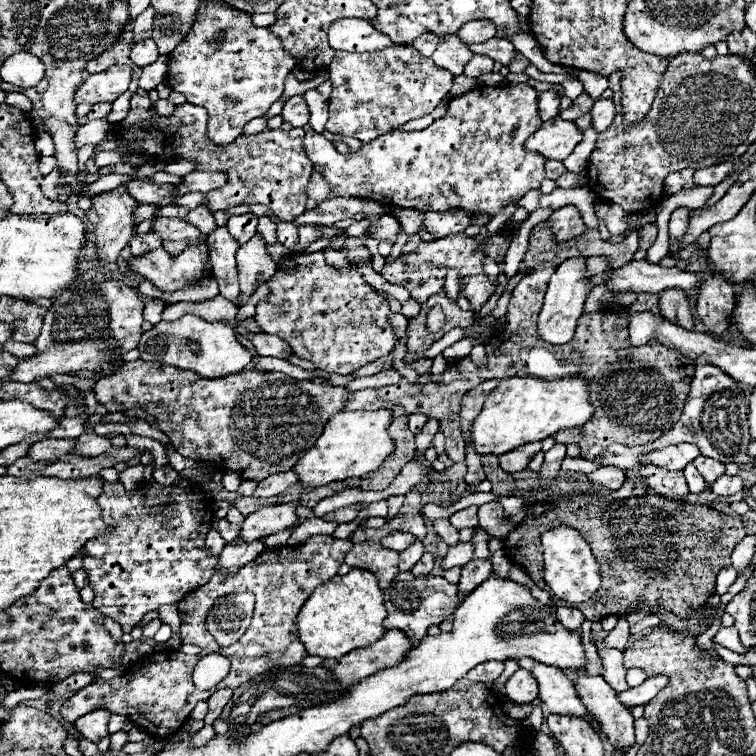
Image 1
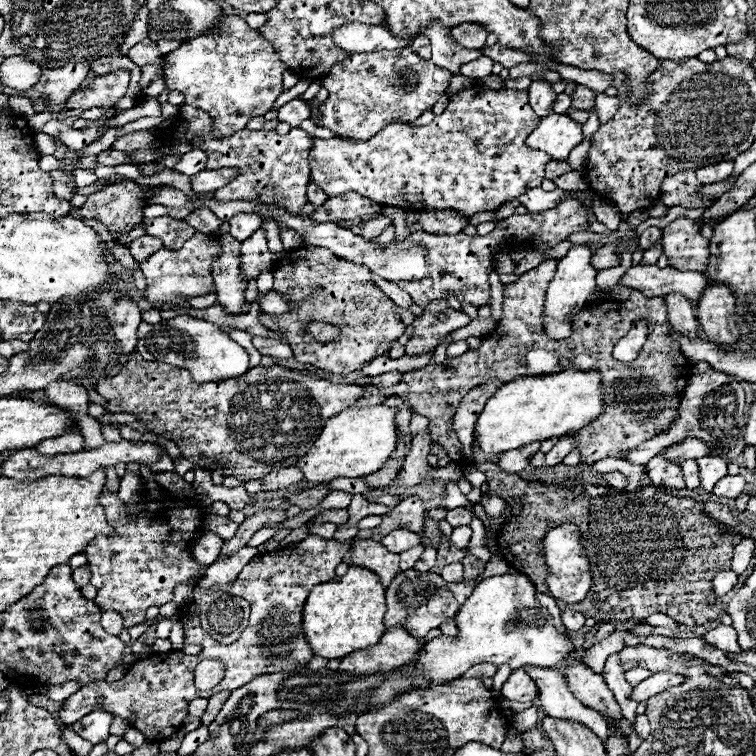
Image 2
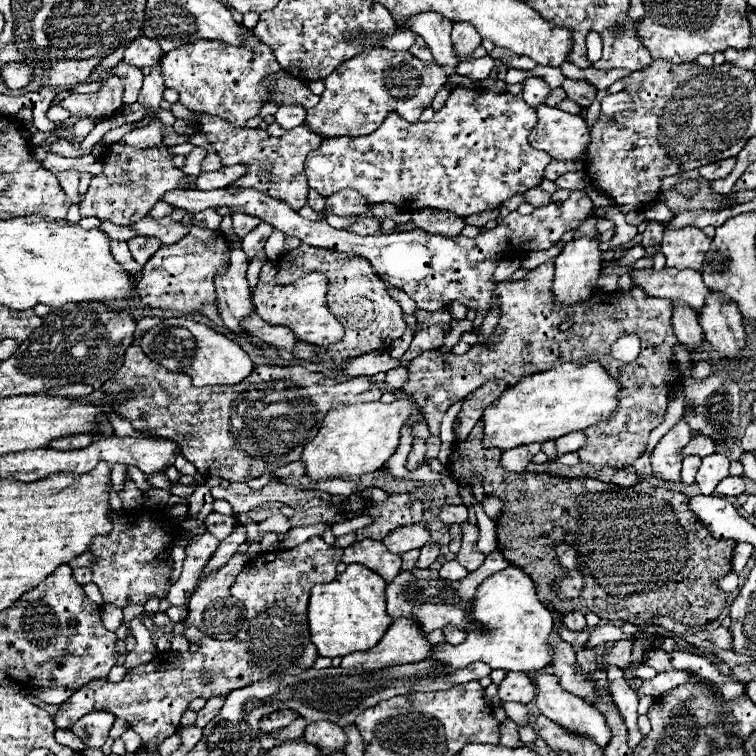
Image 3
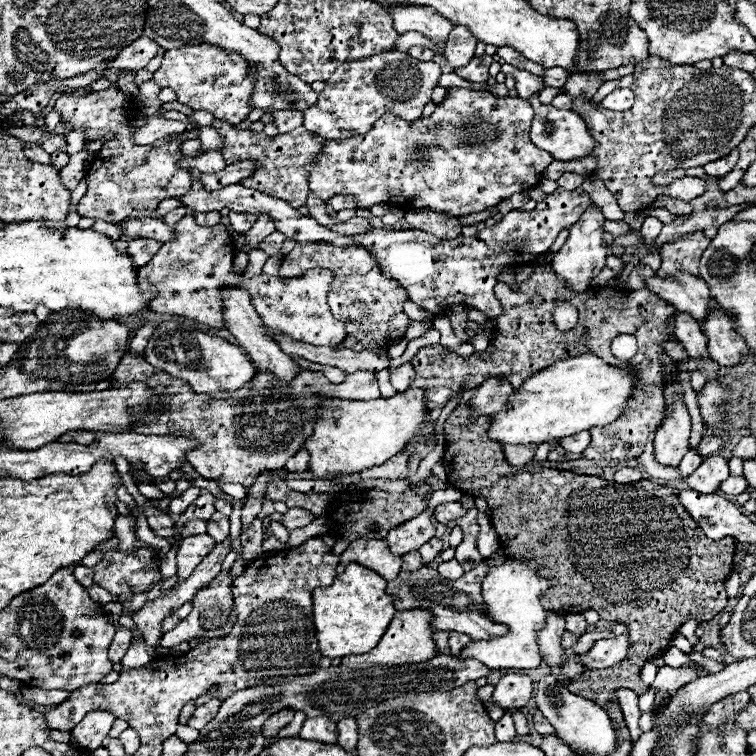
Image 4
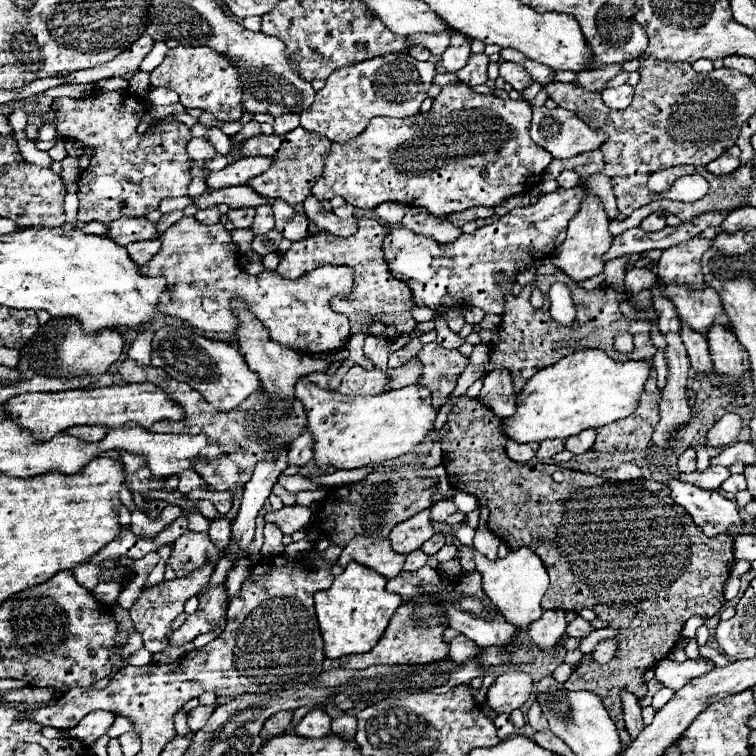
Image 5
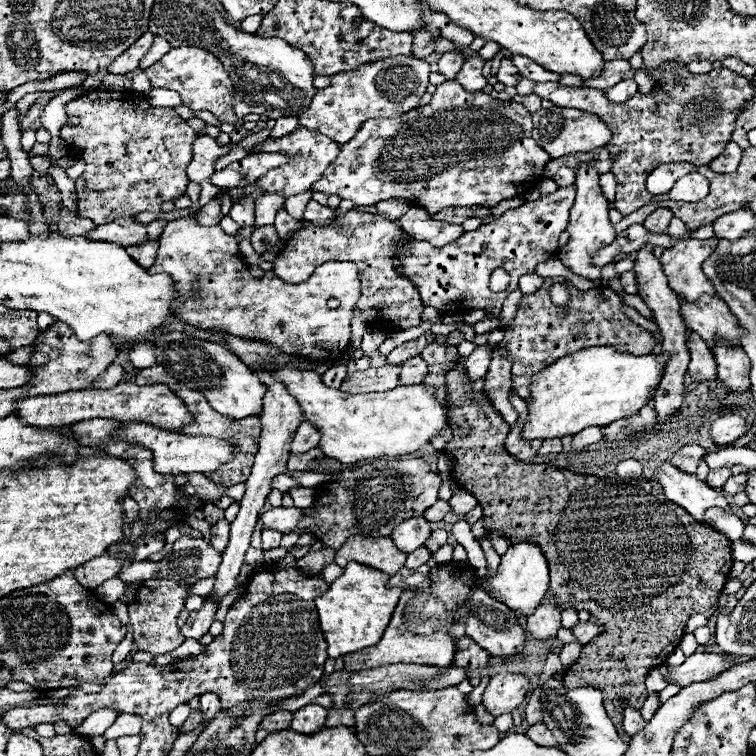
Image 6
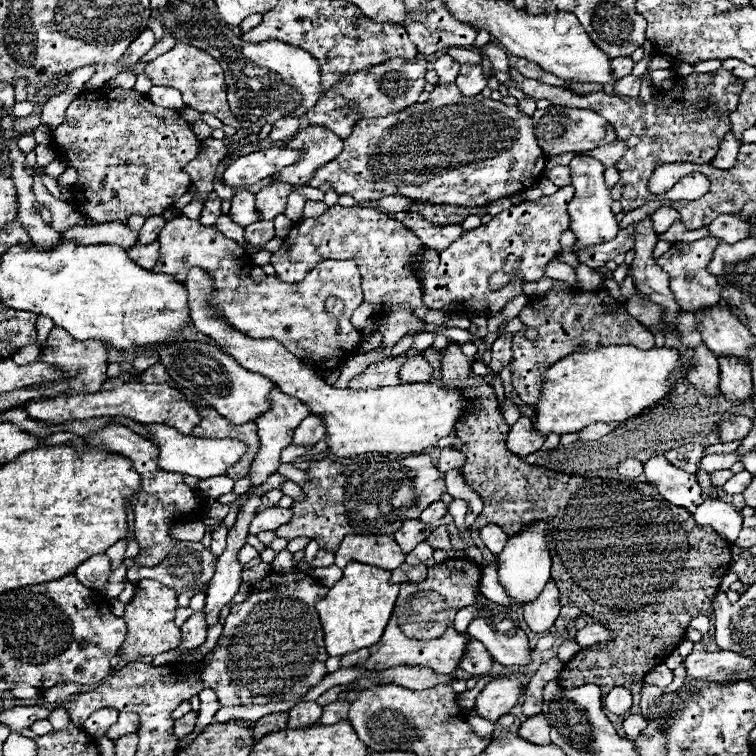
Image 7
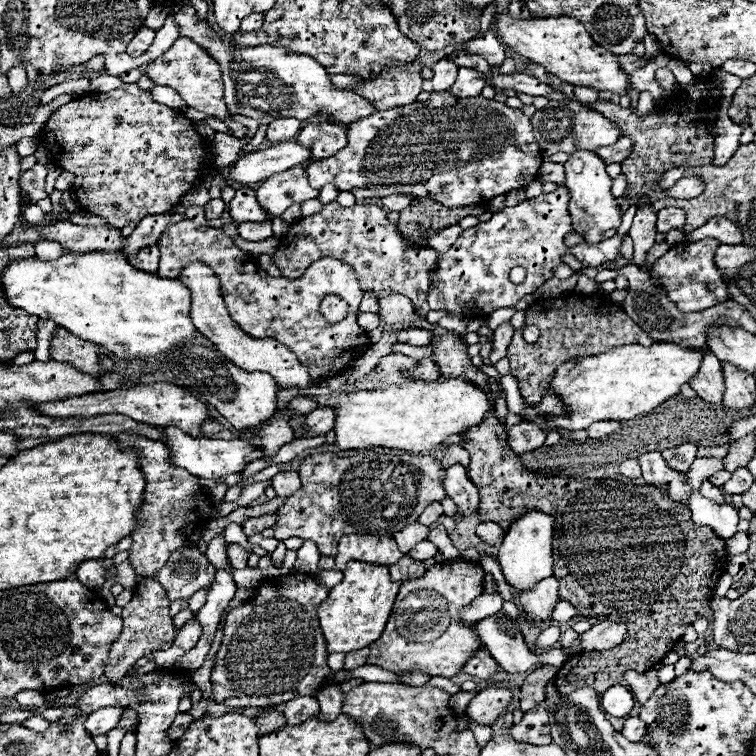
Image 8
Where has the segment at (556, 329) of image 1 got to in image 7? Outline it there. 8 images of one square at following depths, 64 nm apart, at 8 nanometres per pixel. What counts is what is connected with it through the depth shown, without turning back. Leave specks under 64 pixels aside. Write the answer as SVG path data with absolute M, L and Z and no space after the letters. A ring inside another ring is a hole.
M576 156L570 162L570 172L572 172L572 186L576 188L576 194L574 194L572 202L568 204L568 212L570 212L570 230L576 236L572 252L576 254L582 248L604 244L604 242L616 238L618 222L614 220L614 212L610 210L612 196L604 184L604 166L600 162L596 162L594 158ZM578 264L574 270L576 270L576 276L578 276L578 282L580 282L582 290L598 290L604 282L602 274L598 270L592 270L586 264Z

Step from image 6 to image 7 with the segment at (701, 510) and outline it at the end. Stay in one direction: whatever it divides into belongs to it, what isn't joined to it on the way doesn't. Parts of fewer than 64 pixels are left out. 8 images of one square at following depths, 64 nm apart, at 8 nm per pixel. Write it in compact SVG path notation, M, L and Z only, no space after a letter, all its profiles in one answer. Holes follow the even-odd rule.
M652 456L644 464L644 476L650 484L658 488L658 492L672 502L674 506L686 508L690 514L696 512L696 508L706 500L718 500L714 494L706 494L696 476L688 474L676 466L672 466L664 456Z

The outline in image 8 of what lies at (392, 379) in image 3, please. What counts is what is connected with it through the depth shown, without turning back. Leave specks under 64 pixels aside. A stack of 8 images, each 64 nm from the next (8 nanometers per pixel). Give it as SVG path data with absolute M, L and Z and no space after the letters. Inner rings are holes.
M430 358L418 360L418 364L412 372L412 380L438 380L438 378L442 378L442 376L438 372L438 366Z

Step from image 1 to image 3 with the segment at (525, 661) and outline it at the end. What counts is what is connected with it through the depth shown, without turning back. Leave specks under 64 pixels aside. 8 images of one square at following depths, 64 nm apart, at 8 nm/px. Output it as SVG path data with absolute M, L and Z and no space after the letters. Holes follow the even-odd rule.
M536 674L534 680L536 680L536 688L538 688L536 706L538 706L540 714L548 716L550 720L564 726L566 730L574 730L576 734L586 734L586 736L594 738L602 748L608 744L608 740L610 740L608 724L606 724L604 716L594 706L590 706L582 698L576 698L574 694L562 690L562 686L560 686L560 682L558 682L558 678L554 674Z

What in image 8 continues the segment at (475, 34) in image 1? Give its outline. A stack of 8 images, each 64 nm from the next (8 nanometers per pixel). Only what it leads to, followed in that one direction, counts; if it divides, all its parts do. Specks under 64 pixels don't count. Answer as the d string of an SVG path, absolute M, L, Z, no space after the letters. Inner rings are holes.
M442 58L434 64L434 90L448 90L452 86L452 82L456 82L456 74L458 74L458 64L454 64L450 58Z

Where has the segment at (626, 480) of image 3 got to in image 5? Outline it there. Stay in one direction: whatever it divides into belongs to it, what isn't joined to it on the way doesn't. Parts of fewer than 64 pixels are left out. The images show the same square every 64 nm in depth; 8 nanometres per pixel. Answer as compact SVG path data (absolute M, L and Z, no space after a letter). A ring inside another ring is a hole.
M624 462L618 470L616 470L616 478L618 480L638 480L638 478L642 478L642 470L640 470L640 466L636 466L634 462Z

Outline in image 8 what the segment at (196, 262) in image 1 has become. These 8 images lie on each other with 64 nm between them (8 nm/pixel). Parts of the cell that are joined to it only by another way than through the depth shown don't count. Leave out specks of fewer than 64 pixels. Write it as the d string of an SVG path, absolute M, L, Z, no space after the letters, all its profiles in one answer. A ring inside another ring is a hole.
M182 220L182 222L176 222L172 226L168 226L160 240L158 240L158 248L160 248L160 266L158 266L158 276L166 276L166 278L180 278L180 268L188 266L188 262L202 262L206 266L210 266L216 276L220 278L220 292L222 292L222 298L224 298L224 304L228 308L228 314L230 318L252 338L274 338L282 344L286 344L296 356L298 360L302 362L302 366L308 368L308 372L312 374L312 378L316 380L326 380L326 378L334 378L340 370L344 370L352 360L356 360L358 356L364 354L364 350L368 348L368 336L366 332L356 324L356 312L358 312L358 306L360 306L360 300L364 296L364 292L360 290L360 284L358 284L358 278L356 274L352 272L352 266L342 262L342 260L336 260L336 258L320 258L316 260L306 272L302 278L296 278L296 280L288 280L288 278L274 278L274 276L264 276L260 278L256 274L256 266L253 256L240 250L236 244L234 244L232 238L228 238L222 230L218 228L202 228L198 230L198 224L194 224L192 220ZM328 294L336 294L340 296L342 300L348 302L350 310L348 310L348 316L342 320L342 322L336 322L336 324L330 324L322 314L320 314L320 302L324 296Z

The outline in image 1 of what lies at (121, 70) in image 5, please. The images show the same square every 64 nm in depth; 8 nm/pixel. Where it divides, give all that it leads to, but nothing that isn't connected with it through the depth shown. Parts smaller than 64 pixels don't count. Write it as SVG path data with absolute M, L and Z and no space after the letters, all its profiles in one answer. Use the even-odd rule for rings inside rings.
M152 38L136 42L136 44L132 46L132 52L130 52L132 62L134 62L134 64L138 64L138 66L148 66L148 64L156 62L156 60L158 60L158 56L160 56L160 54L158 54L156 42L154 42Z

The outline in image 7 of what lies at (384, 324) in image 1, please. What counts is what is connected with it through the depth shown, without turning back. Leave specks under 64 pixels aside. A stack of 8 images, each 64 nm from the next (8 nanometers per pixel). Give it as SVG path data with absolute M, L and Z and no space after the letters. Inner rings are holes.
M336 204L320 218L298 222L288 238L284 238L282 248L272 254L270 264L280 280L298 282L312 270L312 266L324 262L324 258L352 258L360 268L364 302L372 304L374 316L388 314L390 306L404 306L416 316L416 320L422 320L428 308L422 302L416 272L410 270L410 264L422 254L422 248L422 242L398 220L388 218L388 214L372 208L342 208Z

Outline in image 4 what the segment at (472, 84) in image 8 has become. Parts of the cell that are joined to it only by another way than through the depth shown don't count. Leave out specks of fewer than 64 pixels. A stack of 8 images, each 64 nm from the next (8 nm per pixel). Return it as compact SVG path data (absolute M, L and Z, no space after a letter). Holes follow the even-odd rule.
M474 56L466 66L456 68L454 72L470 82L486 82L488 80L488 68L492 64L492 56Z

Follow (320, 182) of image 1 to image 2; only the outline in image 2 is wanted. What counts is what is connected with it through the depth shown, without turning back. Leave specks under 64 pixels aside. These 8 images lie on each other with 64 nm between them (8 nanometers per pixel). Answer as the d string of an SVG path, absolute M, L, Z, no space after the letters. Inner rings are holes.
M314 182L308 184L308 200L314 206L320 206L324 202L324 198L328 198L328 194L324 194L324 190L320 186L314 186Z

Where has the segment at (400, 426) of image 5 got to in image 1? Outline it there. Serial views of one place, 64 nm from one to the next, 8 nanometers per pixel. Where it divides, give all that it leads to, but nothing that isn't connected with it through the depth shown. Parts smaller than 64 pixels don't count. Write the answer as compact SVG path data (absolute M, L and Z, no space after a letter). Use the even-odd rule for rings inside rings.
M386 410L376 412L338 412L334 414L322 432L322 436L316 440L316 444L300 458L294 466L294 472L298 474L298 482L308 488L322 488L336 480L346 478L360 478L372 470L376 470L388 454L394 450L394 442L388 436L392 414Z

